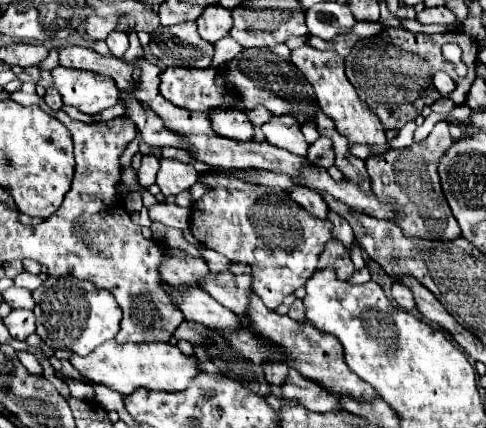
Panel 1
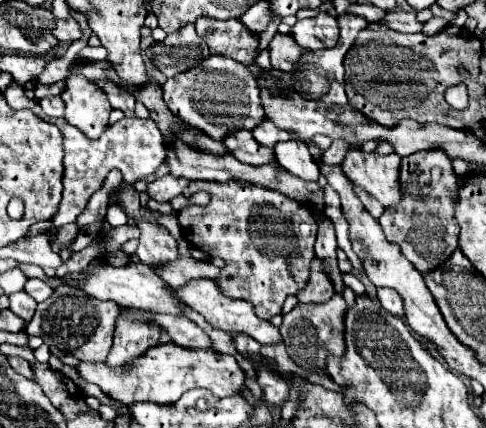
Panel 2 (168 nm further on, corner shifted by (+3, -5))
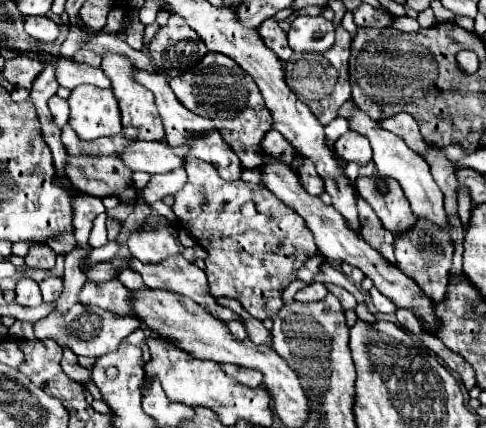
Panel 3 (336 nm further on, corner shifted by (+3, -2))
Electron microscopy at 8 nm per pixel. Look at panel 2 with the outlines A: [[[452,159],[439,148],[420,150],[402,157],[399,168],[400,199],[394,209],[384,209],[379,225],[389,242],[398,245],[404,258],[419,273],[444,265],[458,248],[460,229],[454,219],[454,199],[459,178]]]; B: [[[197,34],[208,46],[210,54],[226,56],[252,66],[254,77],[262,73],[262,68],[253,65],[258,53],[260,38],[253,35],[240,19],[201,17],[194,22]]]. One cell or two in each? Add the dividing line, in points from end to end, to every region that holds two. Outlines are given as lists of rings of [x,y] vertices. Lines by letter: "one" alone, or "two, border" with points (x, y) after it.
A: one
B: one

